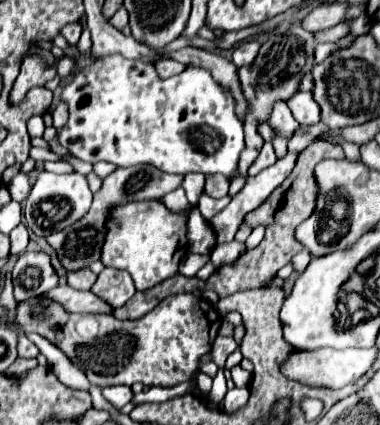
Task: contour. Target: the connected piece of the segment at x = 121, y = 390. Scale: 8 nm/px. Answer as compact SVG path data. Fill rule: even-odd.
M110 386L110 388L104 388L102 396L112 406L116 406L116 408L122 408L124 404L128 404L134 398L134 394L132 394L132 390L128 386Z

